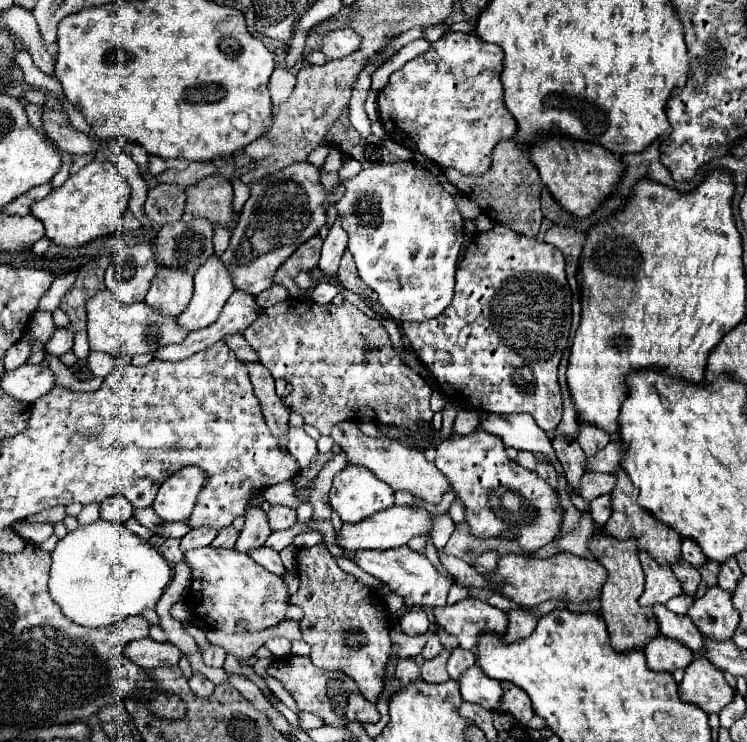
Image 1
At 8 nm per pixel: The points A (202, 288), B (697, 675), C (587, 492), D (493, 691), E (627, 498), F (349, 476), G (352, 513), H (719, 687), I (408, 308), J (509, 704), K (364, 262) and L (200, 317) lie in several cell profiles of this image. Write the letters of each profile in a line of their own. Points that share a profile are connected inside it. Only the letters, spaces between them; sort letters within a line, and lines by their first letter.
A L
B H
C
D
E
F G
I K
J

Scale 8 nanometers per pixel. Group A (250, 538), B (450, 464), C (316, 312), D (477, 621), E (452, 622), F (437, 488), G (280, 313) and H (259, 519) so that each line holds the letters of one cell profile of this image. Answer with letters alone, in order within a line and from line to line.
A H
B
C G
D E
F

